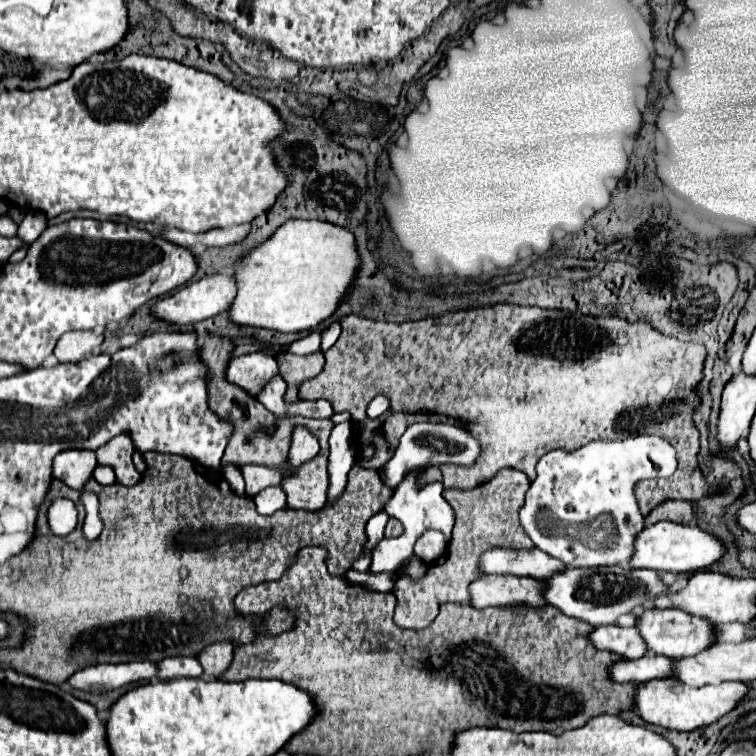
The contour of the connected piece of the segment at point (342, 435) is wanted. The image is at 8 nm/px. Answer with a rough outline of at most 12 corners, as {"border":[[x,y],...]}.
{"border":[[348,422],[330,434],[328,500],[346,488],[346,476],[356,462]]}

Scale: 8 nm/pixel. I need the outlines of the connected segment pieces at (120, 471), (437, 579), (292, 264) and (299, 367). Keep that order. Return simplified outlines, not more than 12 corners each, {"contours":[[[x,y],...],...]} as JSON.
{"contours":[[[116,436],[96,450],[98,462],[114,468],[116,482],[133,486],[134,442]],[[500,470],[444,490],[456,522],[424,578],[398,574],[394,624],[470,604],[492,548],[534,548],[518,522],[530,480]],[[288,220],[234,272],[230,318],[308,332],[350,294],[356,236]],[[284,354],[280,376],[286,402],[298,402],[302,382],[318,376],[324,356]]]}

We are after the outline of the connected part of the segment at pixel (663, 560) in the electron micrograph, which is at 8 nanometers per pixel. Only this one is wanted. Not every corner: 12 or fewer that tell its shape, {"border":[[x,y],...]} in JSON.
{"border":[[658,522],[638,534],[630,566],[694,574],[724,542],[698,526]]}

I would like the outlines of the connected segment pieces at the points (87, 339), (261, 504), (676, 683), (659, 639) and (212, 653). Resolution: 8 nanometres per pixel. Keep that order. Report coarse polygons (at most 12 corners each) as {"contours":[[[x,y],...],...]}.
{"contours":[[[68,332],[54,348],[58,362],[80,362],[100,350],[104,332]],[[280,486],[254,496],[256,510],[264,516],[288,508]],[[644,682],[636,712],[654,726],[696,730],[718,722],[750,692],[726,682],[692,688]],[[644,610],[652,654],[696,656],[716,642],[714,622],[684,610]],[[210,644],[198,656],[206,678],[220,678],[234,648]]]}

